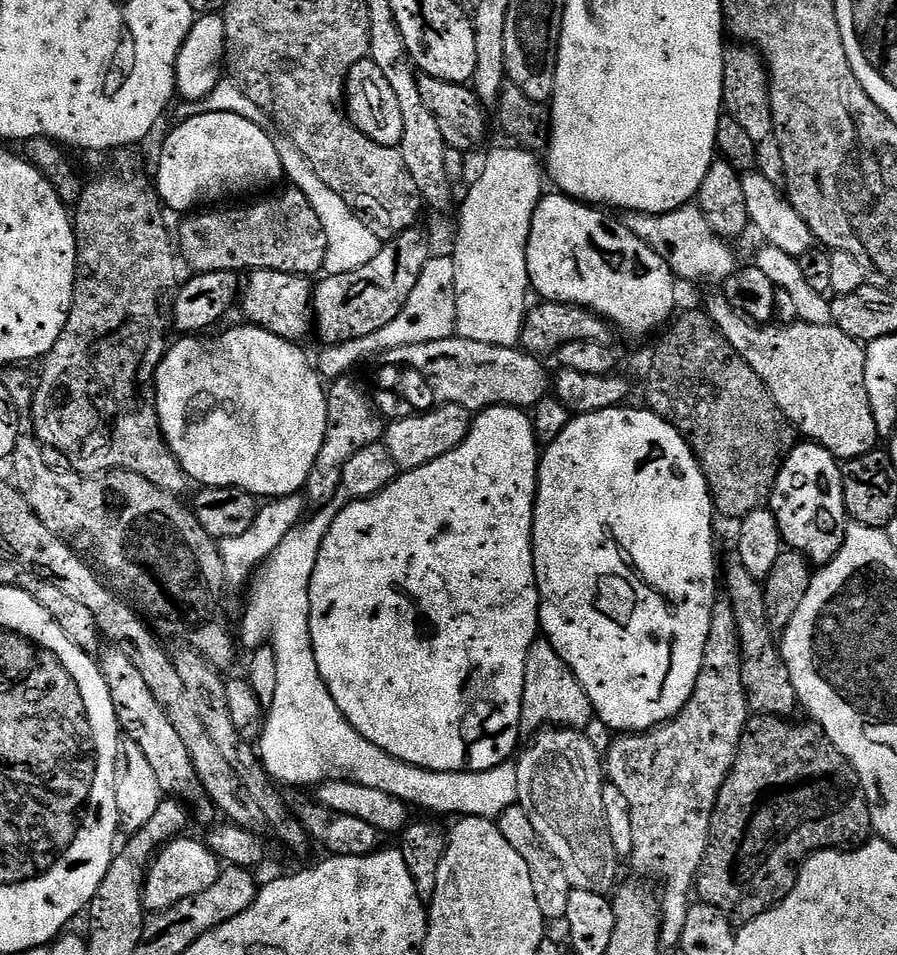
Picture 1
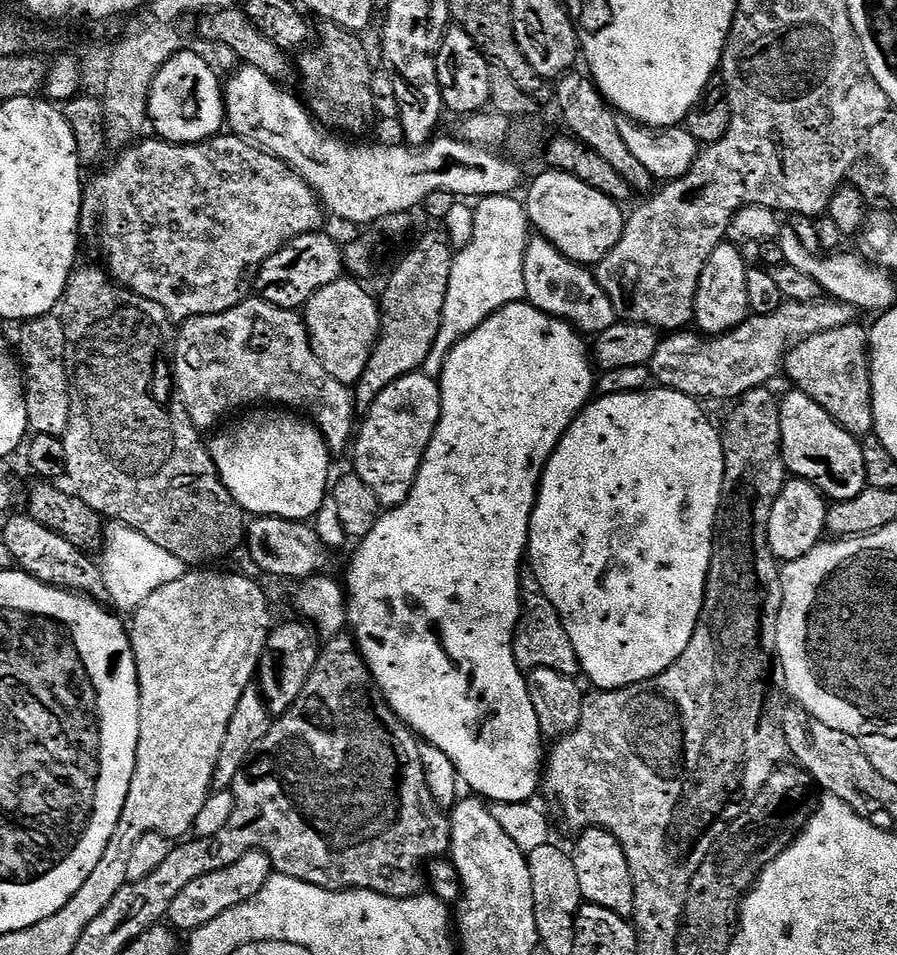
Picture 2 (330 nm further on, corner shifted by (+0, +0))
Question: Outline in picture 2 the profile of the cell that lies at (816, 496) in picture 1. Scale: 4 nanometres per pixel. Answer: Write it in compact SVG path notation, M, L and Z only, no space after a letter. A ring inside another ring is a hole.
M791 390L780 400L780 452L784 455L784 467L795 479L810 482L829 501L858 498L866 486L866 462L862 462L860 440L851 436L814 398L799 390Z

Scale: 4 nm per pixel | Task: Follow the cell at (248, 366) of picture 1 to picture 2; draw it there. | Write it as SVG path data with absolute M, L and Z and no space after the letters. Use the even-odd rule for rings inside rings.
M264 406L259 410L253 411L251 414L244 414L237 424L229 423L227 425L228 432L224 432L220 436L220 440L211 441L210 451L212 460L218 465L222 482L230 490L230 494L236 497L236 501L243 504L245 513L248 514L275 514L278 518L286 518L287 520L303 520L311 521L317 510L322 506L322 502L326 498L326 484L324 488L324 471L331 466L333 457L326 454L326 445L324 435L320 433L315 424L311 422L303 422L300 424L301 417L296 414L280 414L284 416L276 416L277 409L272 406Z

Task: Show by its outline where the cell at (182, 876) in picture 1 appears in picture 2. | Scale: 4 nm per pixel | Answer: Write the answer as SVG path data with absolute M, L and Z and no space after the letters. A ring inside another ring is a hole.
M261 852L242 854L242 858L226 866L226 870L214 870L214 874L202 874L202 878L194 878L194 882L188 883L174 897L174 902L170 902L167 923L181 933L184 931L184 934L197 932L202 926L214 922L214 918L226 914L226 910L234 910L234 906L242 906L242 902L250 902L250 898L254 898L254 894L258 894L258 890L266 886L272 875L274 869L266 854Z

